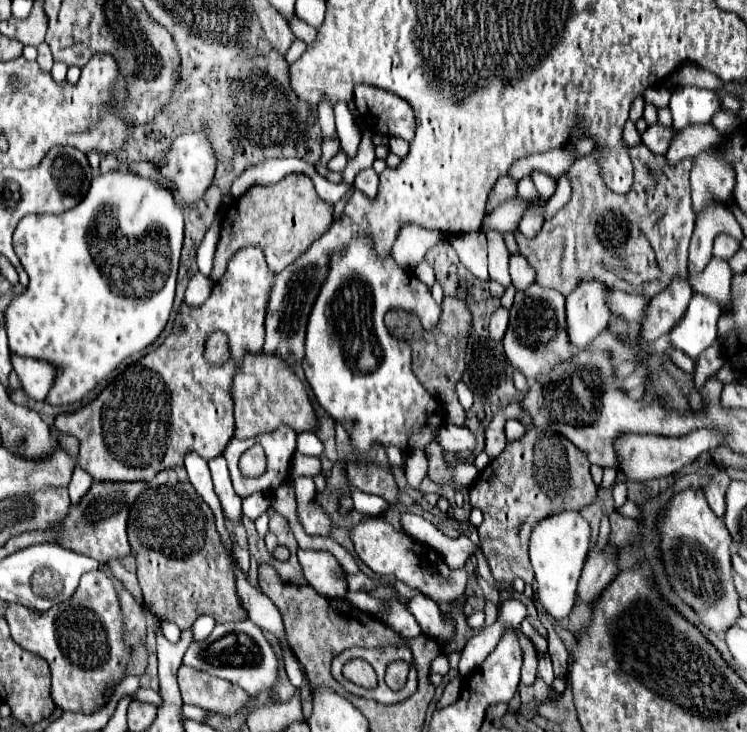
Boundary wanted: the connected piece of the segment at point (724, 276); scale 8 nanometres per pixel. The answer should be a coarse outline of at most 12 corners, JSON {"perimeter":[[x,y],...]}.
{"perimeter":[[713,257],[701,277],[689,277],[693,293],[731,303],[731,269]]}

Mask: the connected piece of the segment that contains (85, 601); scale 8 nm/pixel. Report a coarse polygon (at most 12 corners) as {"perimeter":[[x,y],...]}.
{"perimeter":[[85,573],[39,613],[13,603],[15,643],[49,663],[55,705],[91,715],[125,679],[111,577]]}

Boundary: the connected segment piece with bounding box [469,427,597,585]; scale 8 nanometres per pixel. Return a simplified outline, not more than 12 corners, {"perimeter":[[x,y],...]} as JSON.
{"perimeter":[[531,427],[481,471],[481,551],[499,583],[533,581],[531,529],[583,509],[587,455]]}

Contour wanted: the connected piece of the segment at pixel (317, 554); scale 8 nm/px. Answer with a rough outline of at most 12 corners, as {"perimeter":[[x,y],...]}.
{"perimeter":[[299,549],[305,579],[320,595],[346,597],[346,576],[329,551]]}

